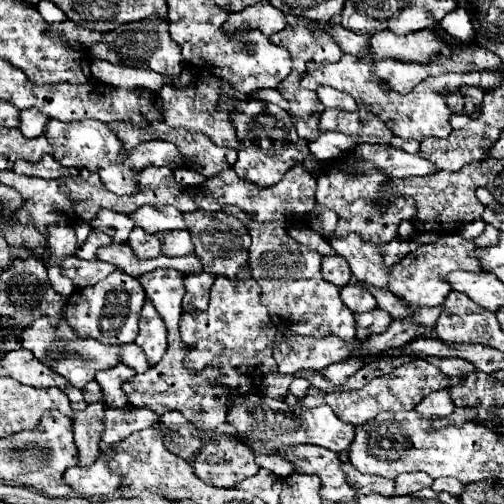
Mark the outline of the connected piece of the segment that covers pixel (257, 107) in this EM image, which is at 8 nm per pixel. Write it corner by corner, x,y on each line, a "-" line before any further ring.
257,100
237,102
231,112
231,122
241,142
239,158
233,164
233,170
257,186
273,186
291,166
303,162
311,154
309,146
297,138
289,114
275,104

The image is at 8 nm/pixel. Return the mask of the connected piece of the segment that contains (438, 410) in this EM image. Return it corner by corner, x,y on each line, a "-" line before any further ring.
437,390
435,394
429,394
427,398
423,398
415,410
423,416
423,418
433,418
433,416
447,416
455,410
453,400
449,396
449,390

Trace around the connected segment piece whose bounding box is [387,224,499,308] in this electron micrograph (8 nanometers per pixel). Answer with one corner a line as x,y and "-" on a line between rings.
487,224
485,232
471,242
459,238
459,234
445,234
431,244
415,248
399,264
395,264
389,272
387,288
389,292
393,292
397,298
403,298
411,306
425,306
425,308
441,306
443,298
447,298
447,294
451,292
451,286
445,282
445,274
455,272
455,270
481,270
479,262
471,258
471,252
475,250
475,246
495,244
497,238
499,238
499,230
493,228
491,224

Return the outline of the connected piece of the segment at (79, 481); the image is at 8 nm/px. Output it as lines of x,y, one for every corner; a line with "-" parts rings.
103,452
91,468
83,470
79,466
73,466
63,474
63,480
67,482
67,486
71,486
77,494
83,494
85,498
113,494
119,488
119,476
107,470
107,462
109,452

